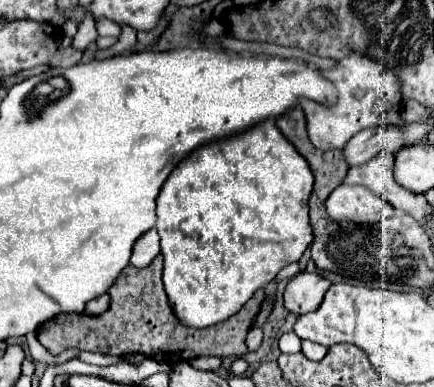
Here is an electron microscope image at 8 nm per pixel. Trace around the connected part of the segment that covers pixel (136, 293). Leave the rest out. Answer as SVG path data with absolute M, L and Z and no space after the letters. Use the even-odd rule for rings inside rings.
M160 254L154 258L150 266L142 270L134 268L132 264L126 266L124 272L118 276L116 284L108 290L108 294L112 298L112 304L98 318L90 318L88 314L60 314L48 320L46 324L42 324L38 330L40 344L52 354L60 354L68 346L76 346L86 352L100 352L100 354L114 354L114 356L142 354L156 362L168 362L168 364L178 364L198 356L216 356L216 358L238 356L240 358L248 352L246 334L254 324L254 318L260 312L264 302L264 290L260 288L242 306L238 314L234 314L230 320L216 324L214 332L212 328L196 330L196 328L184 326L168 304L168 296L162 286ZM212 334L214 334L214 344L212 344Z

